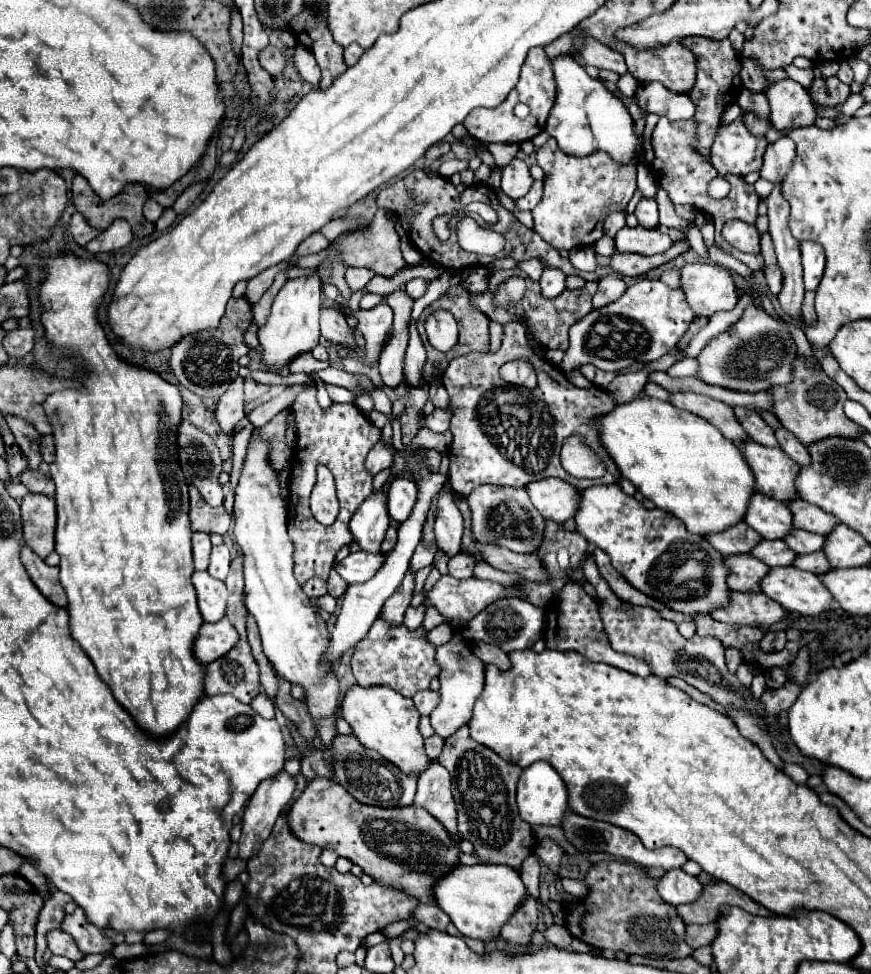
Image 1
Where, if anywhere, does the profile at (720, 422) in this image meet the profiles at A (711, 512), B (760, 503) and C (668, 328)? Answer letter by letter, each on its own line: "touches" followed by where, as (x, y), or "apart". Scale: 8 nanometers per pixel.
A: touches (705, 420)
B: apart
C: apart

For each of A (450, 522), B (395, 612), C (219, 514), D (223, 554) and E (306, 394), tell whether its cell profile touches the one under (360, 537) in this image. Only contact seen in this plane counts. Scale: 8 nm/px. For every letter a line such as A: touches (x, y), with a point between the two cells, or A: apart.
A: apart
B: apart
C: apart
D: apart
E: touches (353, 514)

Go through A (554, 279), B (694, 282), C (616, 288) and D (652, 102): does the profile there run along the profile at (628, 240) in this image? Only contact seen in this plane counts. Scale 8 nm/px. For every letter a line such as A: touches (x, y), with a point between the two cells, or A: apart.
A: apart
B: apart
C: apart
D: apart

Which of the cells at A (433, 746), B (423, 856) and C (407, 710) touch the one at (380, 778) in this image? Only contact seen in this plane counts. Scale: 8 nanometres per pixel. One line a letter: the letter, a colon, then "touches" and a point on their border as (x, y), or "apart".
A: apart
B: touches (367, 804)
C: touches (383, 756)

